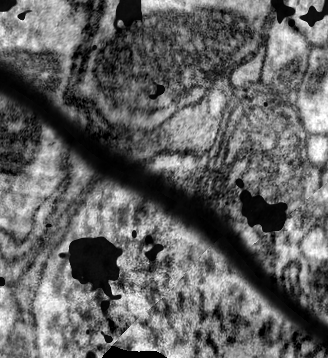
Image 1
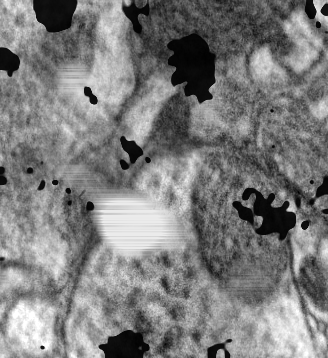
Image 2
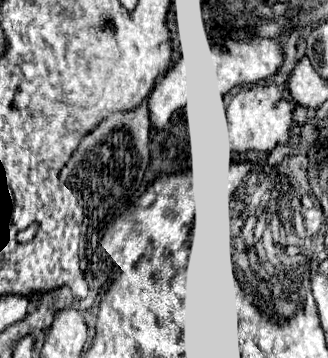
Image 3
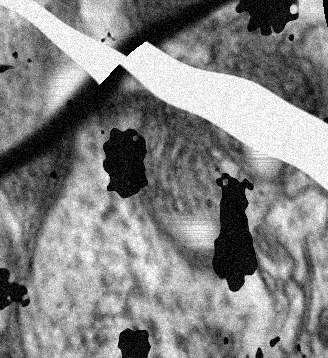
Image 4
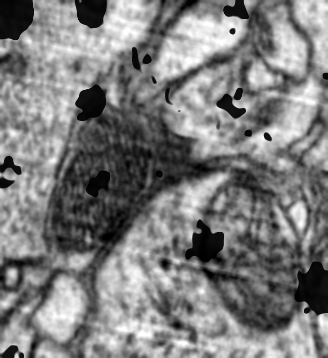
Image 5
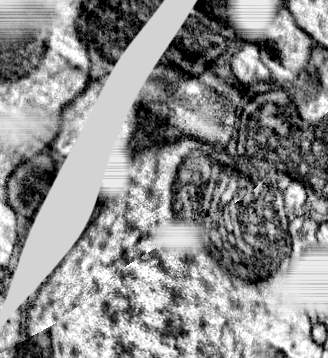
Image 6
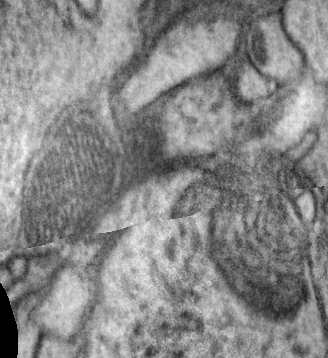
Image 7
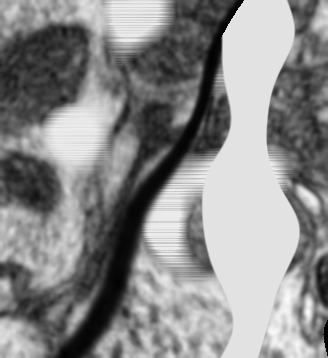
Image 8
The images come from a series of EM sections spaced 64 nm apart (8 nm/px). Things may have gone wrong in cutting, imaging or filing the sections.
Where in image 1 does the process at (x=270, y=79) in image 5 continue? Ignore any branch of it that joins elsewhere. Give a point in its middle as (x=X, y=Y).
(x=250, y=71)

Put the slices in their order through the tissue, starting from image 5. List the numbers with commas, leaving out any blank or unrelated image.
5, 7, 3, 4, 2, 6, 8, 1

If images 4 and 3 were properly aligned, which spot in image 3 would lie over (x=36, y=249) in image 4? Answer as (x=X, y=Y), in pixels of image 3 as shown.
(x=99, y=315)

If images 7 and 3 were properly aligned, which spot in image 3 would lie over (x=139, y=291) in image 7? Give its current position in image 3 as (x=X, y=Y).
(x=134, y=332)

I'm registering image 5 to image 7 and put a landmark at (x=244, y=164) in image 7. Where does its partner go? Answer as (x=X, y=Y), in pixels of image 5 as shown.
(x=276, y=163)

